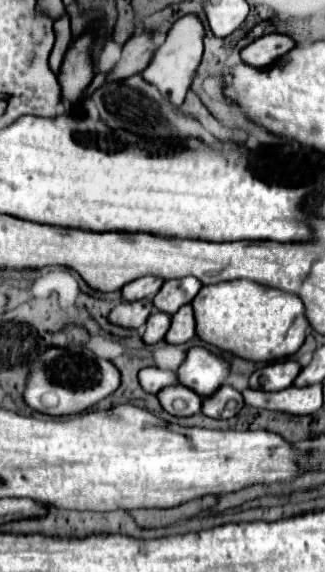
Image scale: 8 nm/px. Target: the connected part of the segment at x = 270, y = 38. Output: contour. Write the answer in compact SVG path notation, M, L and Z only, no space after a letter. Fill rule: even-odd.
M263 35L251 45L241 49L241 59L251 67L267 67L281 59L295 47L293 39L287 35Z

